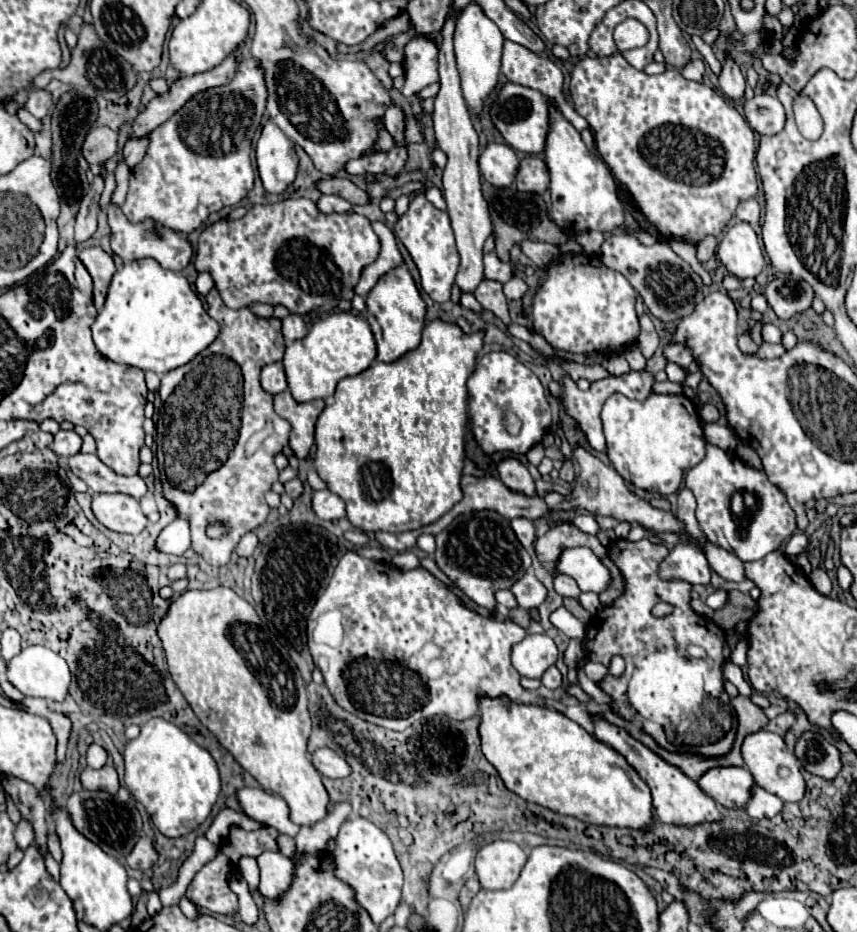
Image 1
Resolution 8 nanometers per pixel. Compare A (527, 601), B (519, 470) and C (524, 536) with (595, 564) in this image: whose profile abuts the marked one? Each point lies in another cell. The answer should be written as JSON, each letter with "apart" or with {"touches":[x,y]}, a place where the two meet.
{"A":"apart","B":"apart","C":"apart"}

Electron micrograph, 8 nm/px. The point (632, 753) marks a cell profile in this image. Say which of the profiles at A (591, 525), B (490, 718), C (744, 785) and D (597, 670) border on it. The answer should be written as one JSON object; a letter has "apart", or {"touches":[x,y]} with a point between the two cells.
{"A":"apart","B":{"touches":[632,767]},"C":{"touches":[708,795]},"D":"apart"}

